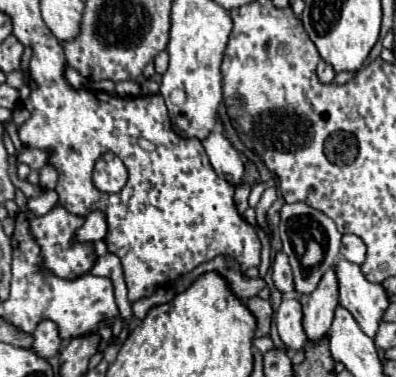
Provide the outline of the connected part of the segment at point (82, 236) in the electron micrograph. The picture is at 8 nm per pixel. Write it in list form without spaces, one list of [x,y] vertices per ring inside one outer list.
[[[94,210],[86,216],[82,228],[78,228],[76,232],[76,240],[80,242],[96,242],[96,240],[102,240],[106,236],[106,216],[100,212],[100,210]]]

